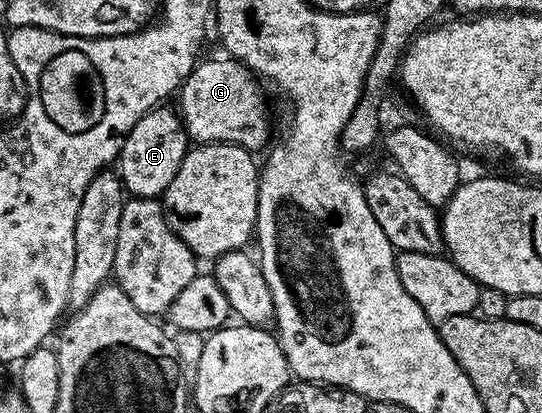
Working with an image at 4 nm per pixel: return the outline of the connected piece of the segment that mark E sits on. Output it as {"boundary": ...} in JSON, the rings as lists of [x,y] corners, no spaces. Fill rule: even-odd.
{"boundary":[[[161,104],[149,110],[124,138],[118,159],[118,173],[124,189],[133,198],[159,199],[174,180],[182,160],[190,149],[190,139],[184,130],[184,120],[171,105]]]}

